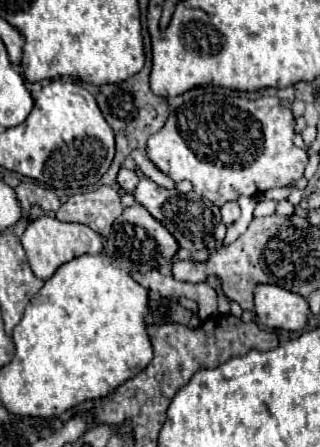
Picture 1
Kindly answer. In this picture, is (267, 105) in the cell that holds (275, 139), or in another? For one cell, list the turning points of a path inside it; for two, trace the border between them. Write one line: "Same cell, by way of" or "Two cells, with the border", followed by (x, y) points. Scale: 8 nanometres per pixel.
Same cell, by way of (272, 138)

